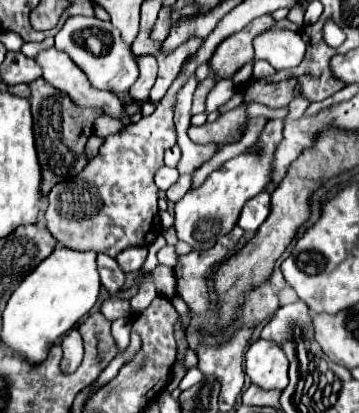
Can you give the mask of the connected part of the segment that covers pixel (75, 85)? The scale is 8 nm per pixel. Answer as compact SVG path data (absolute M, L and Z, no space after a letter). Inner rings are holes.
M52 48L42 50L36 58L38 66L42 68L42 78L48 80L58 90L66 92L78 106L98 106L104 108L104 112L116 120L122 120L122 124L130 124L132 116L126 112L124 102L112 92L96 90L86 80L84 72L68 58L66 52Z

